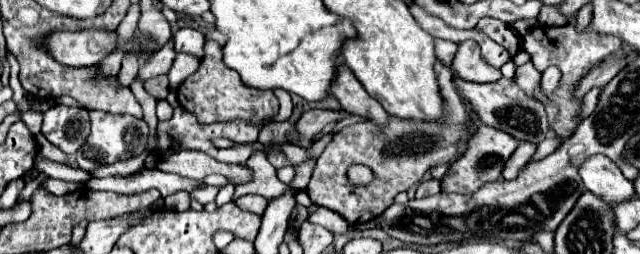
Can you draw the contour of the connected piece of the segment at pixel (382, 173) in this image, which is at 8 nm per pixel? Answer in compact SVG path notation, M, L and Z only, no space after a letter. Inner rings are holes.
M451 76L439 80L439 92L443 96L443 118L439 122L401 120L397 116L389 116L389 124L385 126L361 122L339 130L315 162L315 170L307 186L309 198L317 206L339 212L349 224L369 222L393 204L395 194L417 184L429 168L447 164L455 158L459 142L469 142L479 132L479 126L475 124L477 120L467 114L459 94L455 94ZM351 164L365 164L373 168L377 178L369 186L351 186L347 180L347 168Z

